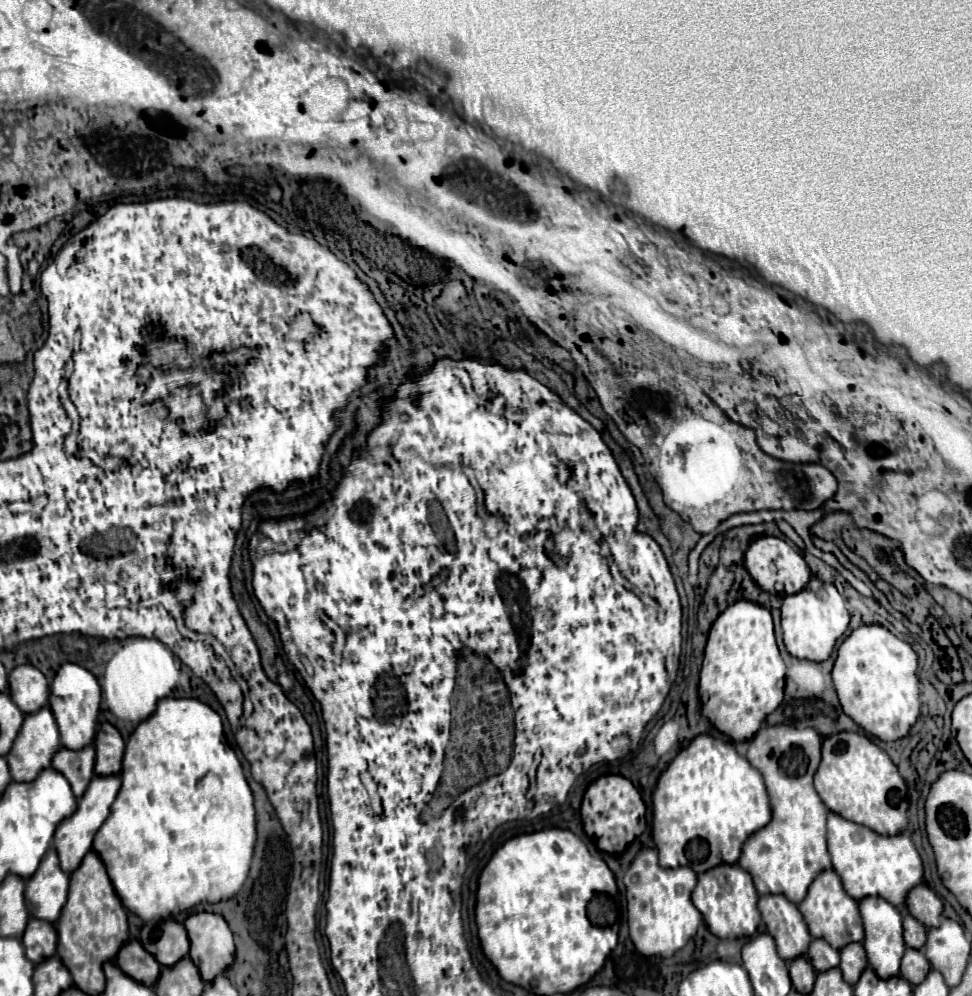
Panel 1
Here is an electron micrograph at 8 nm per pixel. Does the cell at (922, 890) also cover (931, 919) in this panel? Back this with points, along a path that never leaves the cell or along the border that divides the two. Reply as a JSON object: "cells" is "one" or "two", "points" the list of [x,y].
{"cells":"one","points":[[934,914]]}

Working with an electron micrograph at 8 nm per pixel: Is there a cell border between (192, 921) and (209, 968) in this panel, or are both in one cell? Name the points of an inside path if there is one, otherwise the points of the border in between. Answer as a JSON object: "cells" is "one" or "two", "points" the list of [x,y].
{"cells":"one","points":[[205,944]]}

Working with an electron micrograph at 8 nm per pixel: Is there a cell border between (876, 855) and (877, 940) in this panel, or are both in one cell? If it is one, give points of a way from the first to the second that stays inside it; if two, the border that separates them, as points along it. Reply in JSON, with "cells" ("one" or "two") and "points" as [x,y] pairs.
{"cells":"two","points":[[859,901],[864,898],[879,896],[903,913]]}

